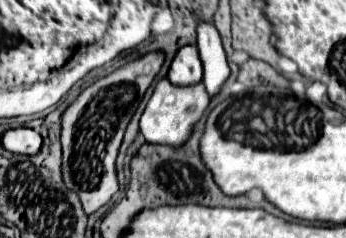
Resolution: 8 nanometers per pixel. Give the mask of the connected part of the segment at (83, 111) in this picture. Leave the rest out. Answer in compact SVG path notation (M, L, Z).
M149 52L135 62L111 72L109 76L97 80L81 92L81 96L65 110L61 124L61 144L63 144L63 180L69 190L79 194L83 210L93 214L105 206L113 194L119 190L117 180L117 154L123 142L127 124L131 122L139 102L143 100L147 88L157 76L163 64L163 52Z

